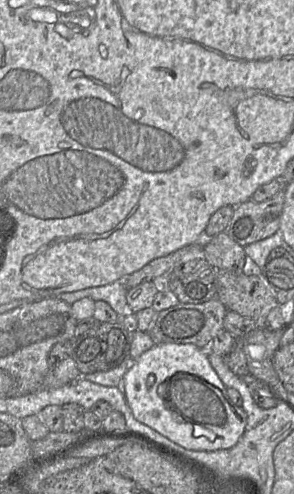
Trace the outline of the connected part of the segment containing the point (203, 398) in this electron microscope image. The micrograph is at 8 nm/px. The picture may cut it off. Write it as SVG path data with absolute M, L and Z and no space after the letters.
M157 343L131 362L121 388L136 420L188 450L215 451L233 447L243 435L247 415L227 394L208 359L208 350L195 344Z

